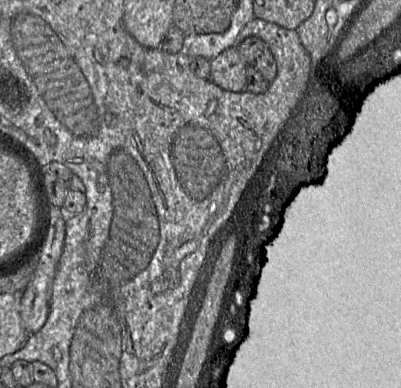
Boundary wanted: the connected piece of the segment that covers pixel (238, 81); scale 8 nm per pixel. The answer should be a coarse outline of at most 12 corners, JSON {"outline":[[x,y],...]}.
{"outline":[[236,46],[210,60],[210,80],[242,92],[247,66]]}

